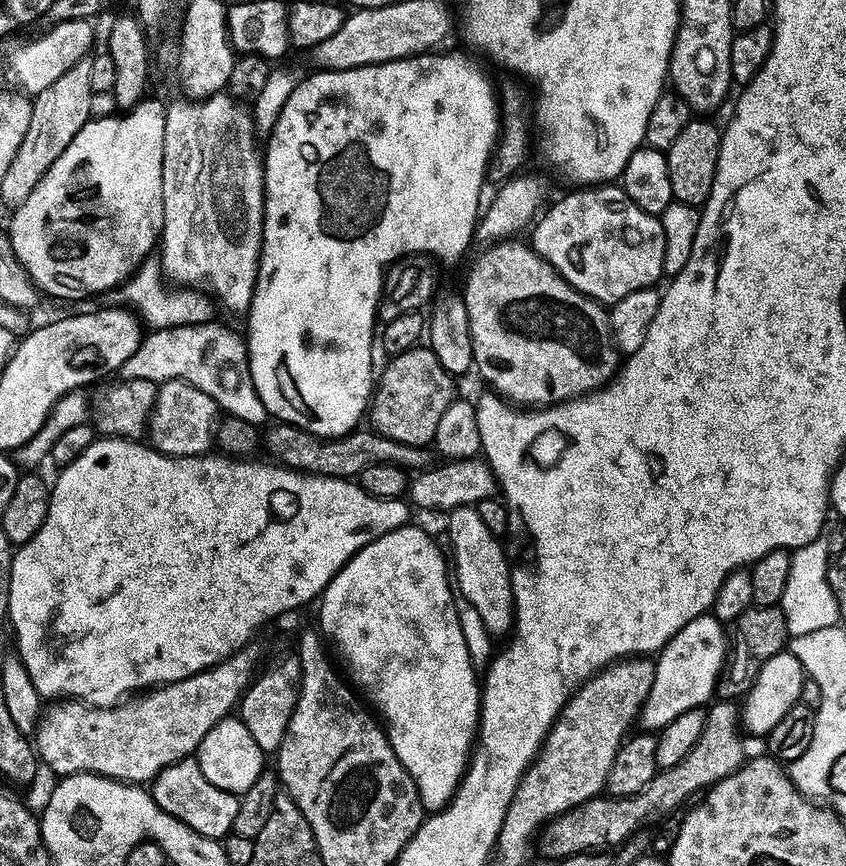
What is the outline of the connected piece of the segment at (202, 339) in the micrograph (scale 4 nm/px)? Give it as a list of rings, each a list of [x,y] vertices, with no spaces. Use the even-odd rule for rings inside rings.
[[[218,322],[149,333],[120,374],[125,381],[138,379],[157,384],[185,381],[208,394],[228,416],[250,422],[256,427],[261,427],[269,419],[265,404],[254,386],[245,339],[218,325]]]

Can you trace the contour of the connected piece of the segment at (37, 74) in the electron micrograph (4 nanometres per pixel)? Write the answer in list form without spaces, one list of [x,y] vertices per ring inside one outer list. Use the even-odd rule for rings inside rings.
[[[78,20],[68,21],[56,27],[49,27],[37,40],[29,44],[20,44],[8,56],[8,72],[21,84],[23,91],[29,97],[41,96],[62,74],[66,74],[71,68],[85,63],[89,59],[92,47],[96,44],[96,32],[92,29],[93,21]]]

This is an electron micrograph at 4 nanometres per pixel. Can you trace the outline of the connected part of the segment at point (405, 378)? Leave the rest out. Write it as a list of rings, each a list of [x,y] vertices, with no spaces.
[[[415,346],[387,361],[384,377],[379,377],[370,404],[371,427],[380,436],[406,446],[427,448],[435,445],[443,415],[458,400],[457,381],[442,366],[431,347]]]

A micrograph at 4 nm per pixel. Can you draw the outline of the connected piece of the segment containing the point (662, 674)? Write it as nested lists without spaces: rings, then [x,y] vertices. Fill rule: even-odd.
[[[705,614],[690,622],[664,647],[655,661],[654,686],[650,698],[644,703],[639,727],[645,733],[658,734],[682,714],[707,707],[715,699],[713,696],[724,672],[724,660],[726,664],[729,656],[730,640],[725,625],[715,616]]]

